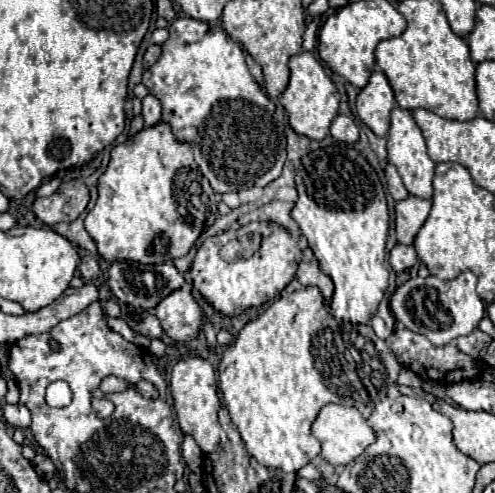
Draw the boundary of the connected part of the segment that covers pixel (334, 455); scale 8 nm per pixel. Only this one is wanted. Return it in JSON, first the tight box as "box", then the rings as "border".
{"box":[312,404,374,466],"border":[[[326,404],[316,422],[312,424],[312,434],[320,440],[322,444],[322,458],[334,466],[338,464],[348,464],[354,458],[358,458],[370,444],[374,444],[374,430],[368,424],[368,420],[356,410],[356,408],[346,408],[340,404]]]}

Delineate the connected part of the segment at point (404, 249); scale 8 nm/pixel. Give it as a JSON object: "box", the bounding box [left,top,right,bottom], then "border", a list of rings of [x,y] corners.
{"box":[388,244,418,272],"border":[[[396,244],[390,254],[388,254],[388,262],[392,266],[394,272],[402,272],[402,270],[408,270],[412,268],[416,262],[418,262],[418,254],[414,250],[414,246],[402,246],[402,244]]]}

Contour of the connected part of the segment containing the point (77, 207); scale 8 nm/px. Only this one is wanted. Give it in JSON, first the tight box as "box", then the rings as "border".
{"box":[32,180,88,226],"border":[[[80,180],[64,182],[52,196],[36,198],[32,204],[34,214],[48,226],[58,222],[76,220],[88,204],[88,188]]]}

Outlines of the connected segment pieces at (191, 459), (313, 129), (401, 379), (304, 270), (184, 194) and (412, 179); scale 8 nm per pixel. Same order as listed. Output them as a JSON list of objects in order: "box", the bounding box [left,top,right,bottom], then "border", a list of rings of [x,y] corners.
[{"box":[182,436,204,474],"border":[[[186,436],[186,438],[184,438],[184,442],[182,442],[182,454],[184,454],[184,460],[186,460],[188,468],[198,474],[198,472],[202,470],[204,454],[202,454],[202,450],[198,448],[198,444],[194,442],[192,436]]]},{"box":[282,52,340,140],"border":[[[302,52],[300,56],[292,56],[288,66],[292,74],[290,74],[290,84],[282,94],[282,106],[288,112],[290,126],[298,134],[304,134],[314,140],[322,140],[328,134],[334,116],[338,114],[340,98],[336,94],[336,86],[312,52]]]},{"box":[398,370,422,388],"border":[[[402,370],[400,376],[398,376],[398,384],[404,384],[404,386],[412,386],[412,388],[420,388],[422,386],[422,378],[418,378],[418,374],[414,374],[412,370]]]},{"box":[296,248,334,302],"border":[[[310,248],[304,250],[302,254],[302,262],[298,266],[298,274],[296,278],[300,280],[300,284],[304,286],[318,286],[320,292],[324,294],[324,298],[330,302],[332,300],[332,294],[334,294],[334,284],[332,280],[320,272],[320,266],[318,266],[318,260],[314,258],[314,252]]]},{"box":[84,122,216,264],"border":[[[160,122],[112,150],[110,164],[98,180],[98,200],[88,212],[84,226],[96,242],[98,254],[108,264],[162,264],[190,252],[216,204],[216,192],[206,178],[202,188],[202,174],[192,158],[190,144],[180,144],[170,126]]]},{"box":[388,108,434,200],"border":[[[394,108],[392,110],[392,124],[390,124],[390,132],[388,132],[388,152],[390,152],[390,158],[388,162],[392,162],[406,186],[406,190],[412,194],[412,196],[418,196],[418,198],[424,198],[424,200],[430,200],[434,190],[432,190],[432,180],[434,180],[434,162],[428,158],[428,152],[426,152],[426,142],[424,142],[424,136],[422,136],[422,130],[418,128],[418,124],[414,122],[412,118],[412,112],[410,110],[402,110],[402,108]]]}]

